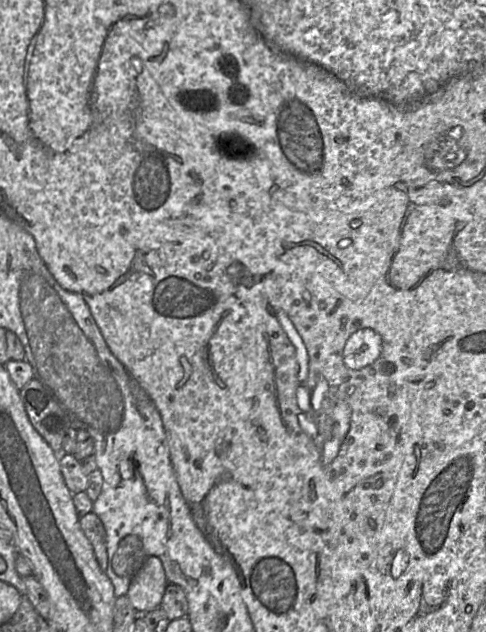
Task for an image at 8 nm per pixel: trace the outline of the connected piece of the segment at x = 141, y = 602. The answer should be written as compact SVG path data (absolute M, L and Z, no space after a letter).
M150 556L132 578L126 596L137 613L144 614L160 607L168 584L162 561Z

